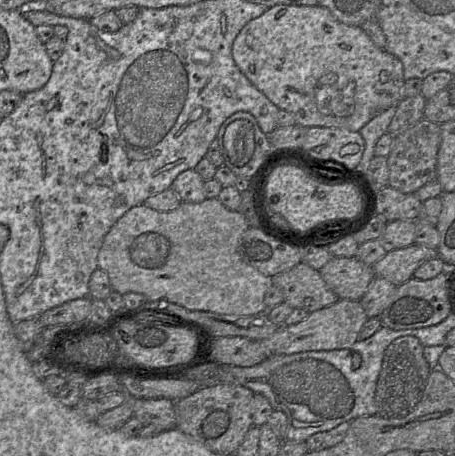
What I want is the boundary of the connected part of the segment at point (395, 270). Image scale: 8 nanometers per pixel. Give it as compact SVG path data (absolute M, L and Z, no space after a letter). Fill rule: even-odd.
M413 243L387 252L372 267L375 277L382 277L399 286L413 277L414 271L435 257L437 248Z

